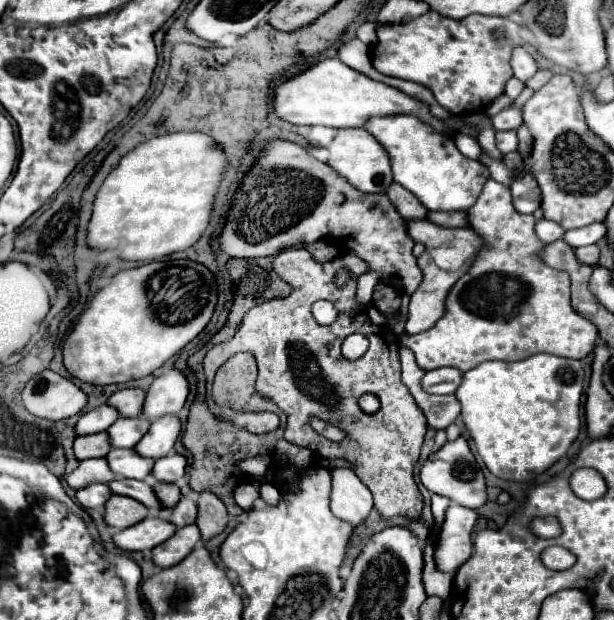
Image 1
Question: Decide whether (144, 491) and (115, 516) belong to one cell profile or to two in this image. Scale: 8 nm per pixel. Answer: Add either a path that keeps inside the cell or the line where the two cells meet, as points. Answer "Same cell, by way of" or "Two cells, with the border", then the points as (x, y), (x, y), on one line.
Two cells, with the border (113, 495), (119, 494), (120, 496), (129, 496), (131, 499), (138, 500), (139, 503), (144, 504), (144, 506), (147, 506), (149, 509), (153, 511)

